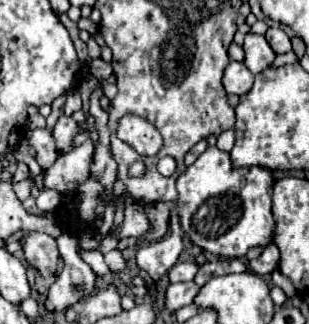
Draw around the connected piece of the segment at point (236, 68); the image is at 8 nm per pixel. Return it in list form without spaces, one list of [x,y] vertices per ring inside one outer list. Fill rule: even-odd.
[[[230,62],[224,70],[224,88],[228,94],[246,94],[254,84],[254,74],[244,66],[244,62]]]

